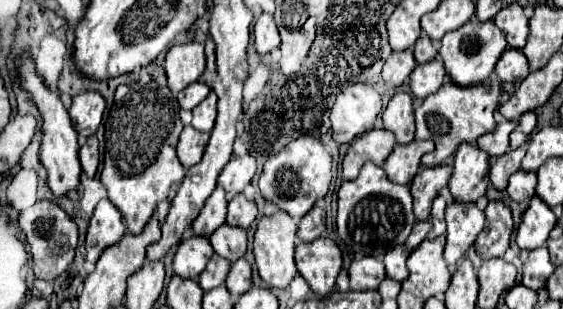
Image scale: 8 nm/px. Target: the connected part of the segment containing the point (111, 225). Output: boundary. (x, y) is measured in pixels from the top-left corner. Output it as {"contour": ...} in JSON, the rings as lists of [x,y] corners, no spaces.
{"contour":[[[103,198],[97,204],[87,228],[85,260],[95,264],[97,258],[103,254],[103,250],[117,244],[123,238],[123,234],[125,234],[125,228],[123,228],[119,210],[107,198]]]}

